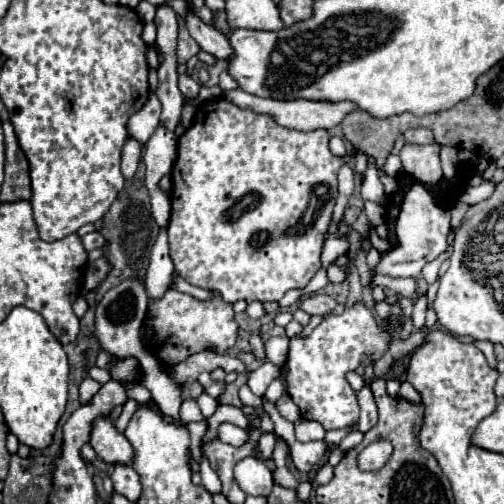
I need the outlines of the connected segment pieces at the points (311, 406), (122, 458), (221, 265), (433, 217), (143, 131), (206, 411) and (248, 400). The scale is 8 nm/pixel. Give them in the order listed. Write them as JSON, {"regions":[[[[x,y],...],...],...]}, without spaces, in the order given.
{"regions":[[[[364,304],[346,308],[342,316],[330,314],[314,328],[308,338],[290,338],[288,392],[296,406],[300,406],[302,416],[308,420],[318,420],[326,430],[344,428],[352,422],[358,422],[356,394],[346,382],[344,374],[348,370],[354,370],[364,354],[378,360],[384,354],[386,346],[388,334],[378,330],[372,312]]],[[[110,418],[96,420],[90,444],[106,464],[132,464],[134,450],[122,432],[116,430]]],[[[224,96],[198,104],[190,128],[178,140],[178,158],[170,172],[170,176],[172,176],[172,192],[170,192],[172,216],[170,216],[170,224],[168,224],[168,244],[170,244],[170,258],[172,258],[178,274],[194,286],[216,290],[222,296],[222,300],[226,300],[230,304],[234,304],[236,300],[246,300],[246,302],[280,300],[288,290],[304,288],[310,282],[310,278],[320,270],[324,232],[326,232],[326,226],[330,224],[332,208],[334,208],[336,196],[338,196],[336,176],[338,176],[340,166],[344,164],[342,158],[334,156],[328,150],[328,140],[330,140],[330,136],[326,130],[304,132],[304,130],[284,128],[270,114],[258,114],[250,108],[240,108]]],[[[414,184],[404,202],[402,210],[396,220],[396,238],[398,246],[392,252],[382,254],[376,272],[388,274],[394,278],[406,278],[406,276],[420,276],[422,266],[436,260],[446,250],[446,234],[450,228],[450,212],[436,206],[434,198],[428,194],[428,190],[422,184]]],[[[150,94],[148,102],[144,104],[144,108],[140,112],[136,112],[132,116],[132,120],[128,120],[128,134],[132,138],[136,138],[138,142],[146,144],[148,138],[152,136],[152,132],[158,128],[160,124],[160,110],[162,110],[162,104],[158,100],[156,94]]],[[[202,394],[196,402],[198,402],[198,406],[200,406],[200,410],[202,410],[204,416],[210,416],[216,410],[216,406],[218,406],[218,402],[212,396],[208,396],[208,394]]],[[[246,384],[240,388],[240,400],[242,400],[242,404],[250,404],[250,406],[254,406],[254,408],[258,408],[262,412],[262,400],[256,398]]]]}

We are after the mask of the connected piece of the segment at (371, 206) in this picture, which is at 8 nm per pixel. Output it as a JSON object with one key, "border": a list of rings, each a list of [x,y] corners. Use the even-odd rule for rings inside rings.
{"border":[[[364,202],[364,212],[366,212],[366,216],[368,216],[368,222],[372,224],[372,226],[378,226],[378,224],[382,224],[384,222],[384,210],[376,204],[376,202]]]}

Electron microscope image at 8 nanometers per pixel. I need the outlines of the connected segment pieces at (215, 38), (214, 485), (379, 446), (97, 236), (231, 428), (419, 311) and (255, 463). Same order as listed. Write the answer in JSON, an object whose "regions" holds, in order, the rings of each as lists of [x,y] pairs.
{"regions":[[[[192,10],[188,14],[188,18],[186,18],[186,26],[188,26],[192,38],[200,44],[200,48],[204,52],[208,52],[208,54],[212,54],[212,56],[216,56],[220,60],[230,60],[234,56],[234,48],[230,46],[228,38],[222,32],[218,32],[214,26],[208,26],[202,20],[198,20],[192,14]]],[[[202,456],[202,464],[200,464],[200,466],[202,466],[202,470],[200,470],[201,484],[211,495],[220,493],[220,488],[222,488],[222,486],[220,486],[220,480],[218,480],[216,472],[210,468],[206,456]]],[[[378,440],[362,450],[362,454],[358,456],[358,464],[364,470],[378,470],[386,464],[390,454],[392,454],[392,444],[388,444],[386,440]]],[[[100,232],[86,234],[86,236],[82,238],[82,244],[84,244],[86,252],[90,252],[90,250],[94,250],[94,248],[102,248],[102,246],[104,246],[104,236],[102,236]]],[[[220,424],[218,438],[232,444],[232,446],[244,446],[248,442],[248,432],[234,426],[234,424]]],[[[418,296],[414,302],[414,312],[412,312],[412,320],[414,320],[416,330],[424,326],[424,314],[426,314],[426,296]]],[[[248,456],[234,466],[234,478],[250,496],[268,496],[272,492],[272,474],[256,458]]]]}

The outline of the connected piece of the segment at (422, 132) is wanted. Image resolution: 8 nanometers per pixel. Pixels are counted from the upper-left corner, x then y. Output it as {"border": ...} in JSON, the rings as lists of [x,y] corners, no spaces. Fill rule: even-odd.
{"border":[[[410,128],[408,132],[404,132],[406,144],[436,144],[432,130],[428,128]]]}

